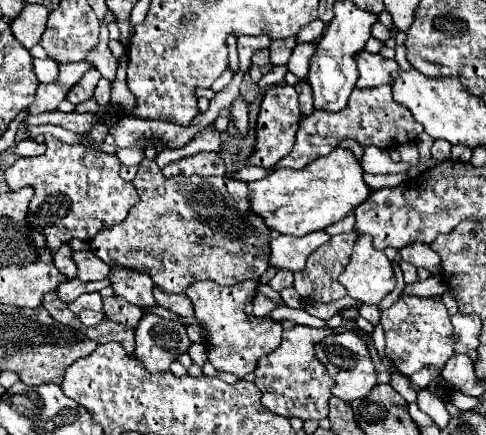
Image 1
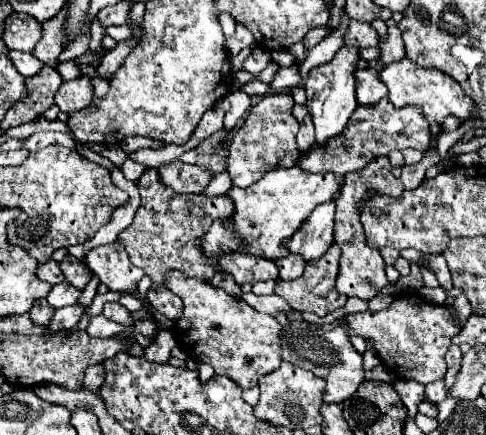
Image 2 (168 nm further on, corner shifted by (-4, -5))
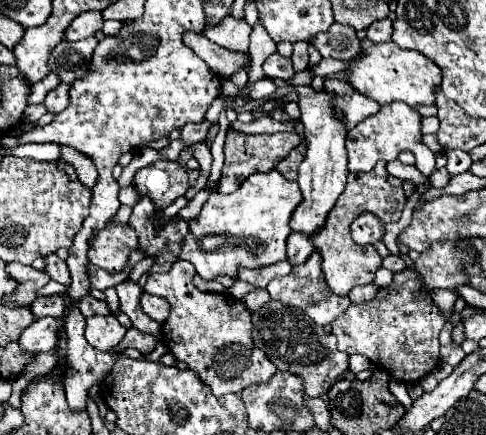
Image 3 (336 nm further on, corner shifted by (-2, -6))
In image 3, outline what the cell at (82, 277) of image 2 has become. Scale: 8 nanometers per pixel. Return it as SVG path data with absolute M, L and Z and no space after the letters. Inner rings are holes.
M50 254L50 256L44 258L44 262L46 262L44 272L46 272L52 280L56 280L56 282L60 282L60 284L64 284L64 286L70 286L70 272L68 272L68 266L66 266L64 260L60 260L56 254Z

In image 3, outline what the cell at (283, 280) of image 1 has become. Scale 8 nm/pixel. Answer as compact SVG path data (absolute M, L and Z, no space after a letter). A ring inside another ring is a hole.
M290 232L288 236L288 262L302 264L310 254L314 252L314 246L310 244L308 236L302 236L302 232Z

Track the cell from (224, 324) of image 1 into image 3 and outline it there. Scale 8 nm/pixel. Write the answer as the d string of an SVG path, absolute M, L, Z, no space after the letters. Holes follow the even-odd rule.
M178 260L172 264L170 272L150 274L144 286L148 294L162 296L170 304L170 316L162 324L162 340L166 348L180 362L186 362L188 370L196 372L214 396L242 392L246 386L268 382L276 368L252 342L252 322L246 304L230 294L200 292L192 284L192 276L194 266Z

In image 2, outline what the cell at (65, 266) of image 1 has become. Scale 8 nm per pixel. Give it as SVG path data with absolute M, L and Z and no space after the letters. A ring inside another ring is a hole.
M54 259L38 267L38 277L40 277L42 281L52 283L52 285L56 285L56 283L62 283L62 281L64 281L64 273L60 271L60 263L58 263L58 261L54 261Z

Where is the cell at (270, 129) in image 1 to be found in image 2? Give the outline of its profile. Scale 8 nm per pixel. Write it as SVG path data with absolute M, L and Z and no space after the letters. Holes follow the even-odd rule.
M274 93L266 95L258 105L252 107L246 123L236 131L230 143L228 157L228 173L236 187L248 187L262 179L262 173L272 171L276 167L294 167L300 151L296 151L296 133L298 123L292 115L294 99L290 93Z

